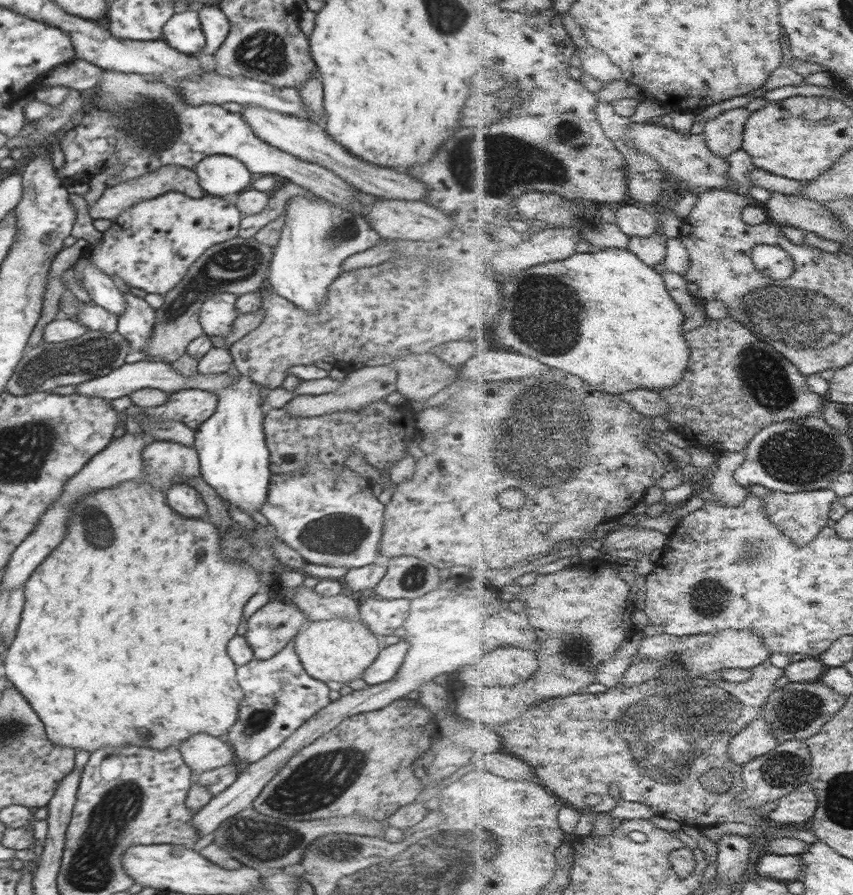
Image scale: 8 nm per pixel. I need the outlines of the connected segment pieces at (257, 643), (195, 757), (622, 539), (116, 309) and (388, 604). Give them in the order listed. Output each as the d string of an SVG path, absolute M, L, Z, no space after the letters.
M270 600L265 606L254 612L247 618L248 630L243 635L246 643L254 652L258 660L268 660L276 656L280 650L284 650L290 640L298 634L301 624L307 623L305 614L295 605L293 601Z
M202 732L183 740L178 749L194 774L236 763L233 748L228 742Z
M619 525L616 531L601 540L604 543L602 550L610 553L614 549L637 549L641 559L636 561L636 573L648 577L649 573L657 568L657 563L650 560L650 554L658 548L664 550L669 545L670 537L671 535L664 534L662 530Z
M82 256L74 265L81 274L81 284L97 306L102 306L108 312L118 316L128 310L124 294L102 269L95 267L90 259L82 259Z
M361 594L357 596L360 600L360 619L375 635L392 635L396 628L403 626L409 615L410 599L382 599L374 596L361 596Z

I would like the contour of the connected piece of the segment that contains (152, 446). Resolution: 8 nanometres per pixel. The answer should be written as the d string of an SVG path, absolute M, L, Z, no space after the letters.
M152 440L144 448L141 457L143 458L142 472L145 473L145 476L140 479L141 482L158 487L164 493L174 484L186 483L185 480L201 476L199 456L195 447L186 447L171 440Z

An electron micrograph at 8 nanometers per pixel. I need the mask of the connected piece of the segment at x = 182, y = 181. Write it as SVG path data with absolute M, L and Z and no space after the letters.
M166 166L150 172L148 175L144 175L144 177L118 183L116 186L112 186L112 188L106 188L104 194L94 202L94 205L88 209L88 212L93 220L105 218L113 222L115 218L120 216L122 211L126 211L126 209L138 204L138 202L154 199L168 192L182 193L192 199L200 199L208 196L199 186L197 175L192 168Z

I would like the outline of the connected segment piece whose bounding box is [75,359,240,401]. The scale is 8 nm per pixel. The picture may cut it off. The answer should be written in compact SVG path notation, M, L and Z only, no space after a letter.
M141 360L134 363L124 363L120 368L115 368L106 376L99 376L86 382L80 382L76 385L76 394L80 396L97 396L98 398L106 398L114 400L126 395L132 391L152 387L163 390L164 392L178 392L182 389L195 388L214 393L215 390L227 387L240 374L237 369L232 366L228 371L222 374L202 374L197 372L195 376L182 376L178 371L173 369L171 363L164 361Z

